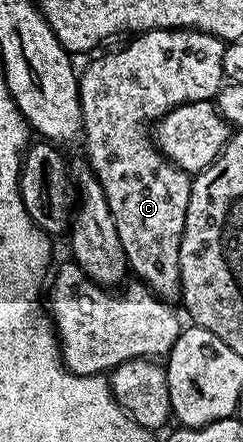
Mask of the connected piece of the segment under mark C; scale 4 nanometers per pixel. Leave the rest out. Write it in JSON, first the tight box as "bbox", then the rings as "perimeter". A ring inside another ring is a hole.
{"bbox":[77,30,227,304],"perimeter":[[[146,30],[134,38],[137,39],[127,43],[122,50],[103,55],[85,71],[80,71],[77,91],[81,105],[81,129],[85,138],[85,154],[89,157],[87,165],[99,180],[103,196],[107,196],[107,208],[111,208],[115,232],[119,236],[119,244],[123,244],[130,271],[156,298],[173,304],[181,296],[179,248],[193,184],[190,175],[157,149],[151,127],[177,106],[216,99],[226,81],[224,52],[227,46],[214,34],[204,34],[202,30]]]}

